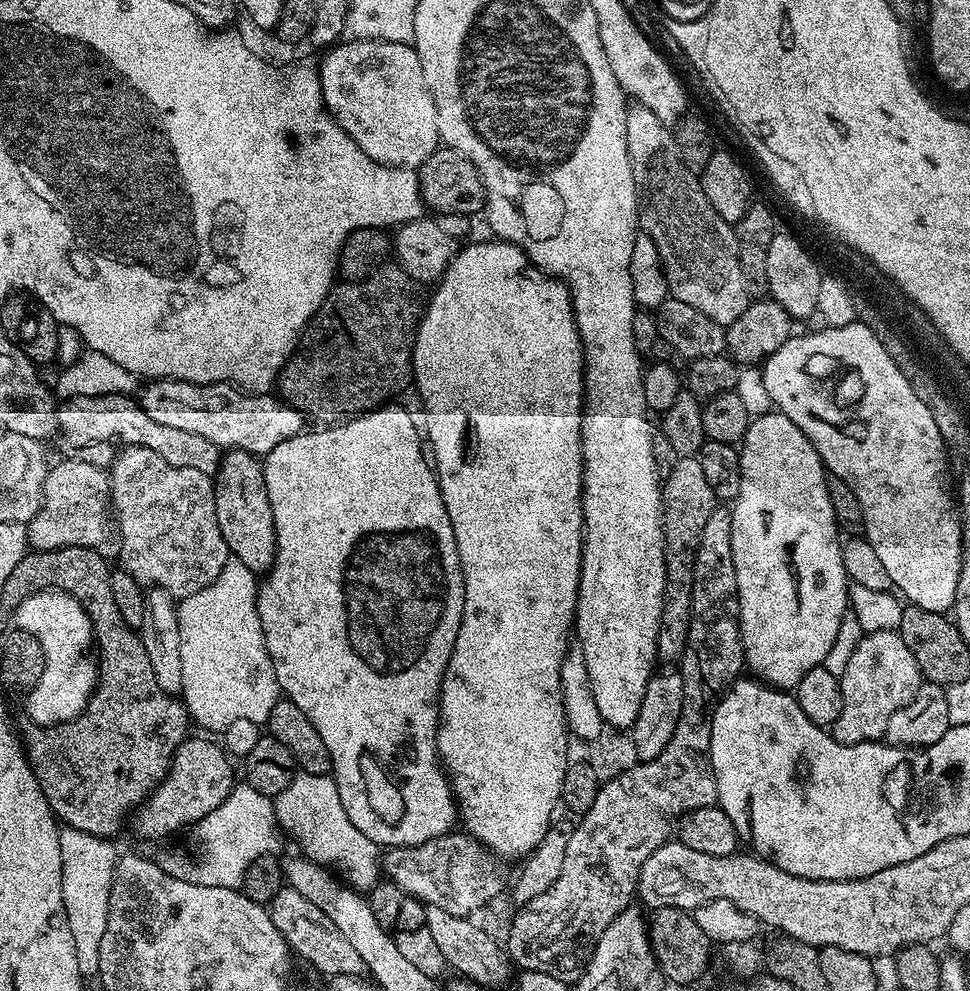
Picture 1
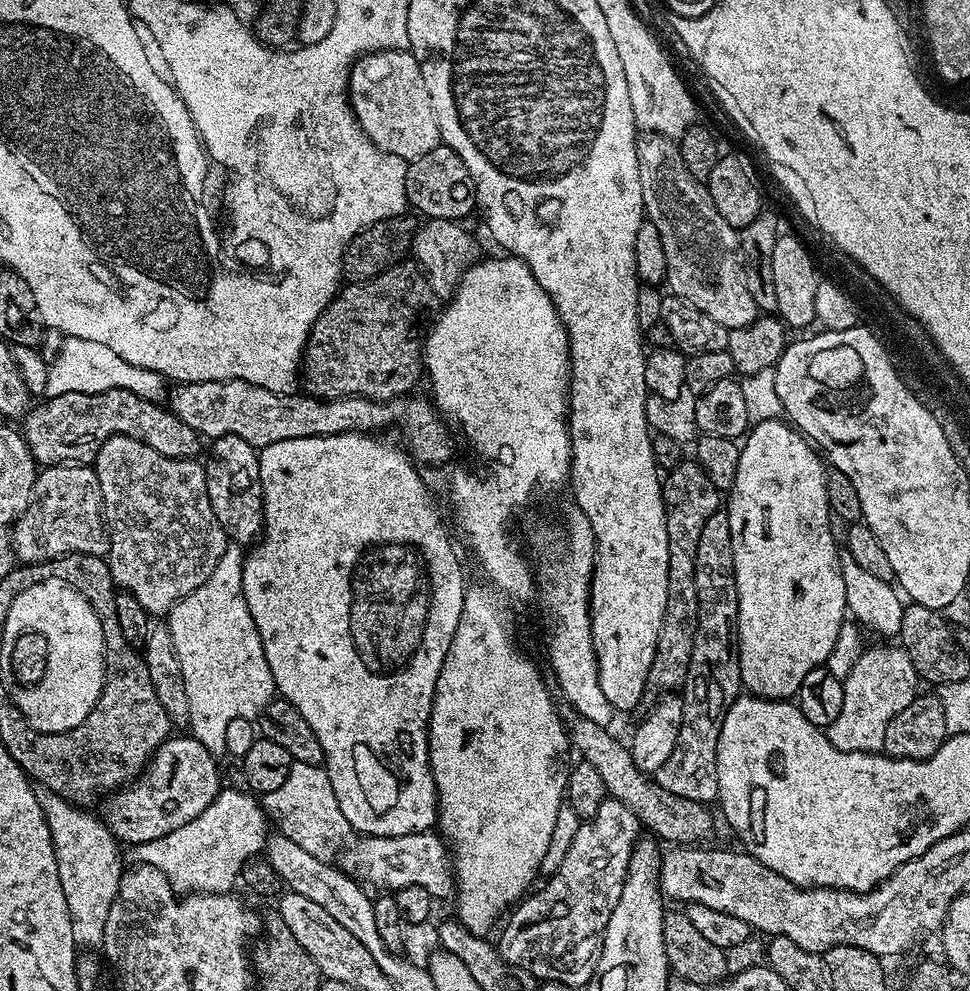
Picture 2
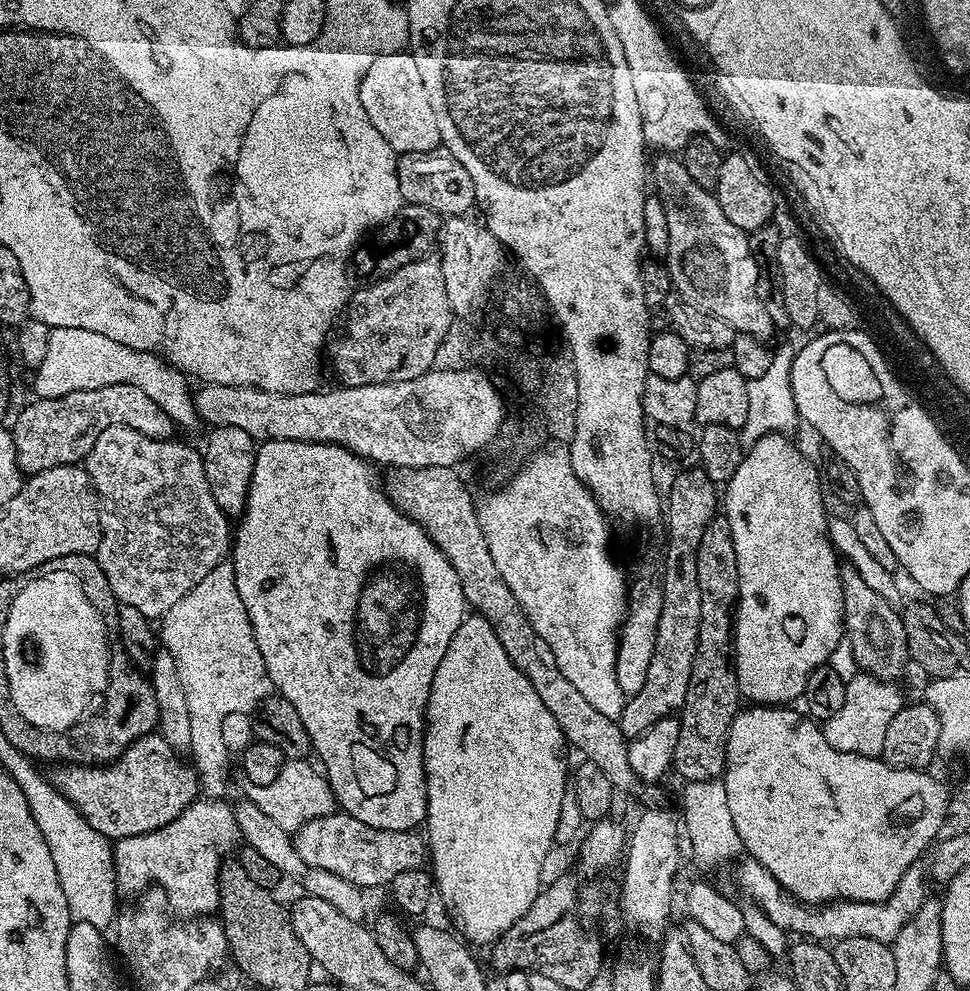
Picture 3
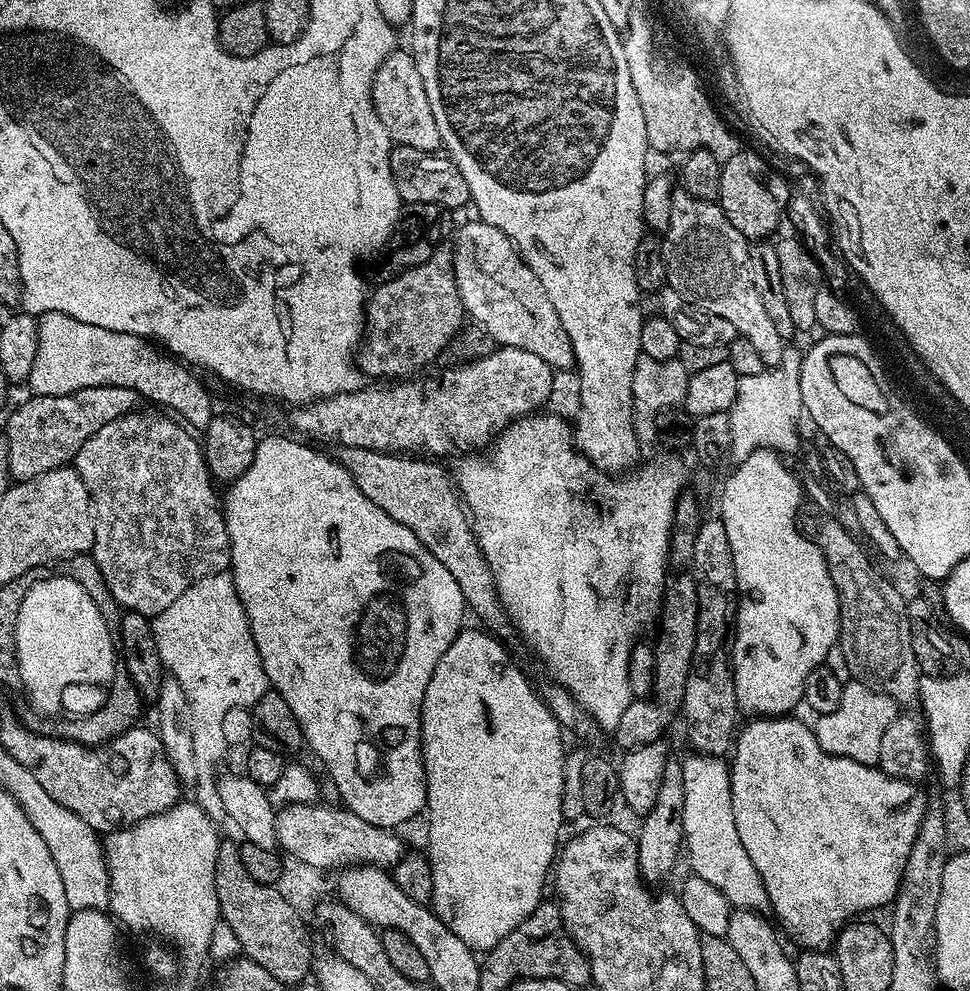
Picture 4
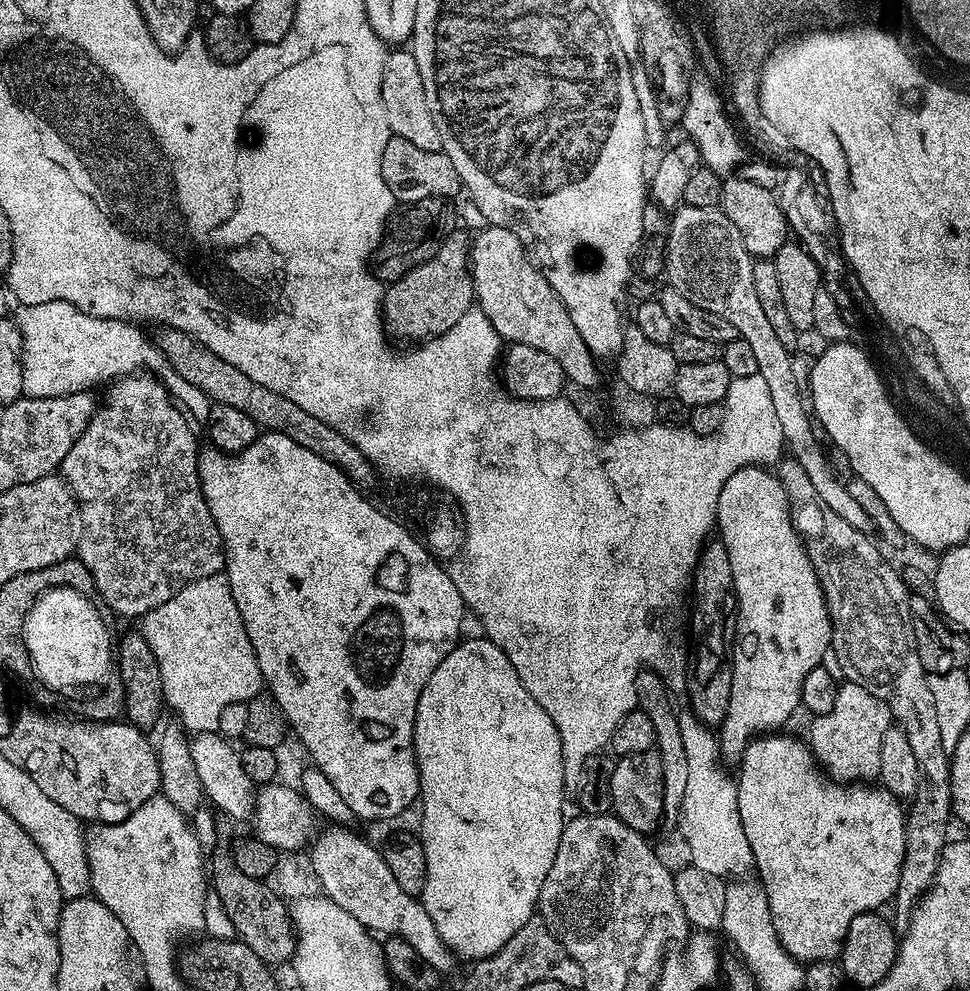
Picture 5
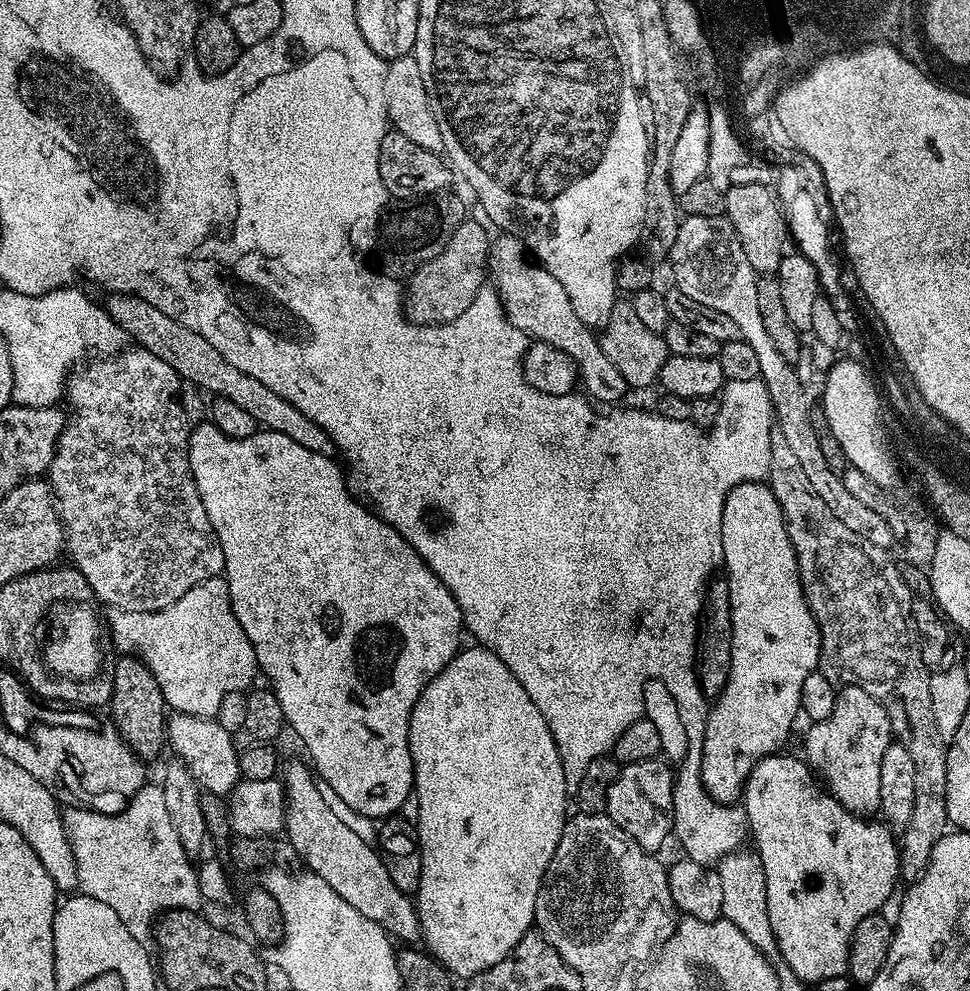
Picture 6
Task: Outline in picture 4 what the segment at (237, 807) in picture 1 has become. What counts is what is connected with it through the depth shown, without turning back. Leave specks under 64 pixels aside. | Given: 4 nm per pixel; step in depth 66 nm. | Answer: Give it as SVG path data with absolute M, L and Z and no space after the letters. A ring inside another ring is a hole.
M184 798L172 808L167 808L164 812L159 812L154 816L147 816L138 821L137 824L131 824L128 828L118 828L114 832L109 832L103 837L104 860L108 863L108 876L112 879L112 889L108 894L110 901L110 912L121 925L125 924L128 928L133 928L136 932L153 932L156 936L162 936L166 940L173 940L184 960L192 968L200 968L204 964L204 959L208 956L208 951L212 948L212 935L216 932L216 923L221 923L220 908L218 904L218 895L214 890L214 868L215 859L218 855L219 844L222 839L221 833L216 833L217 825L201 808L196 804L195 799Z

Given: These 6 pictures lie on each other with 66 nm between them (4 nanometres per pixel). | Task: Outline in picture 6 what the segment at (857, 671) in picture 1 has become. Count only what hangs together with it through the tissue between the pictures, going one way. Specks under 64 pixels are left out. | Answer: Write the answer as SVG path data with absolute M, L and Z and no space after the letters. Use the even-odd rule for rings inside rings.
M848 684L837 691L834 714L830 714L830 718L817 720L807 726L809 728L804 736L802 756L808 767L822 781L823 787L839 804L846 806L857 816L867 817L872 811L875 813L880 807L882 794L882 754L886 754L889 744L894 740L890 718L884 707L858 684Z

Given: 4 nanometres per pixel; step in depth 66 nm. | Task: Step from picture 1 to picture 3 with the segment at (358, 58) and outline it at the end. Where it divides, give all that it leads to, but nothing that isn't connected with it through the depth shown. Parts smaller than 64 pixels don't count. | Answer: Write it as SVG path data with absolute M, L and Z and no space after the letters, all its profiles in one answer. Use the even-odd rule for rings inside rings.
M411 51L391 52L374 58L360 83L360 101L374 130L378 130L394 150L435 152L441 147L438 118L434 118L426 86L422 86L418 62L414 62Z

